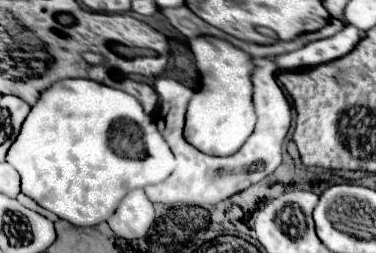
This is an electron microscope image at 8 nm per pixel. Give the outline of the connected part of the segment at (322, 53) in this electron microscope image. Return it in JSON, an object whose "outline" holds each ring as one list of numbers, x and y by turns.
{"outline":[[346,26,342,28,338,34,334,34,332,38,326,40,318,40,312,42,300,50,288,52,288,54,280,54,276,56,276,64,282,70,294,70,294,68,310,68,310,66,318,66,336,58,342,58,344,54,348,54,360,40,360,30,356,26]]}

